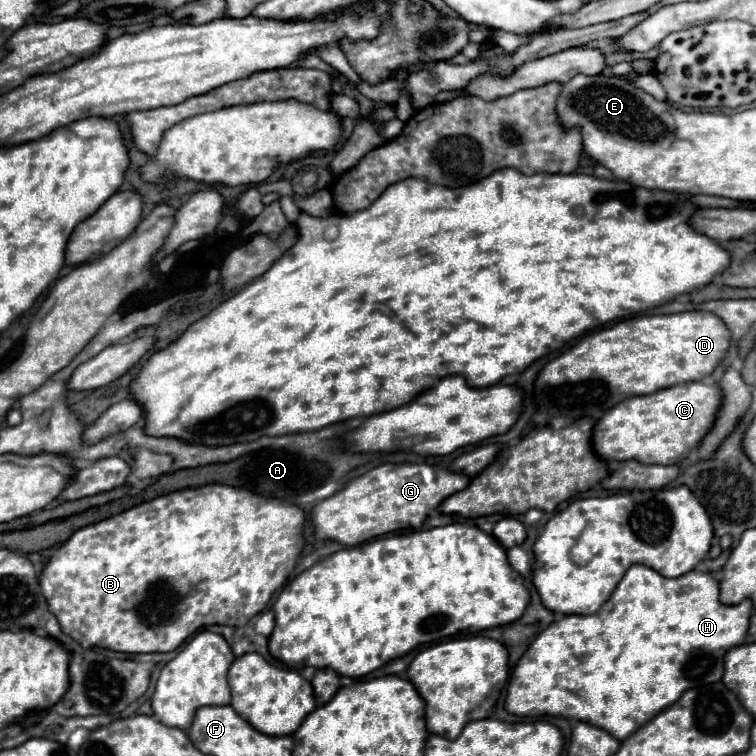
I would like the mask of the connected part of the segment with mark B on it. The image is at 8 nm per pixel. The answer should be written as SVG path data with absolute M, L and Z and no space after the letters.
M210 483L198 489L180 489L162 497L156 497L148 503L140 503L120 515L110 519L86 525L78 529L64 545L60 545L54 555L50 557L46 569L40 575L42 593L50 605L50 611L56 615L62 631L76 639L84 649L88 647L106 647L120 653L166 653L176 651L188 637L192 637L198 629L208 625L230 625L230 627L244 627L254 615L264 611L274 591L282 589L298 565L302 555L302 547L306 545L304 537L306 529L306 513L292 503L284 503L276 497L258 495L246 487L230 487L222 483Z

